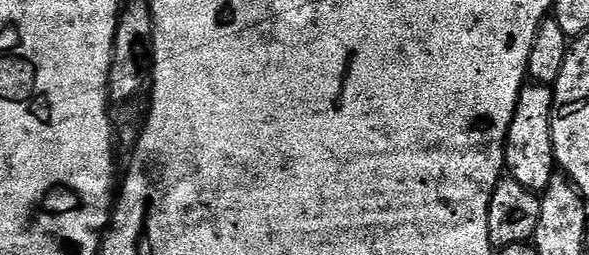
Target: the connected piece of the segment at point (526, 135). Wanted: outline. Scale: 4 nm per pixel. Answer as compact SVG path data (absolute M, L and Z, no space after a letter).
M539 83L523 85L506 136L506 169L509 176L518 183L524 183L524 187L535 191L545 191L550 180L556 175L552 143L553 110L554 91L551 86Z

